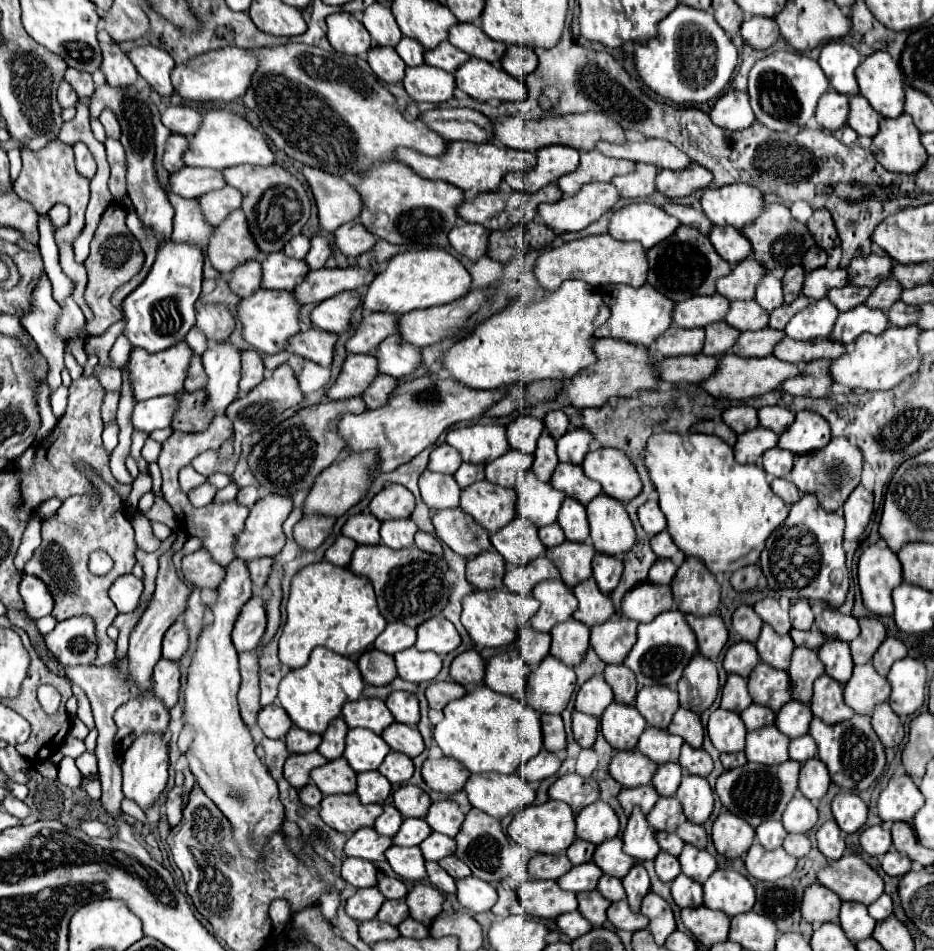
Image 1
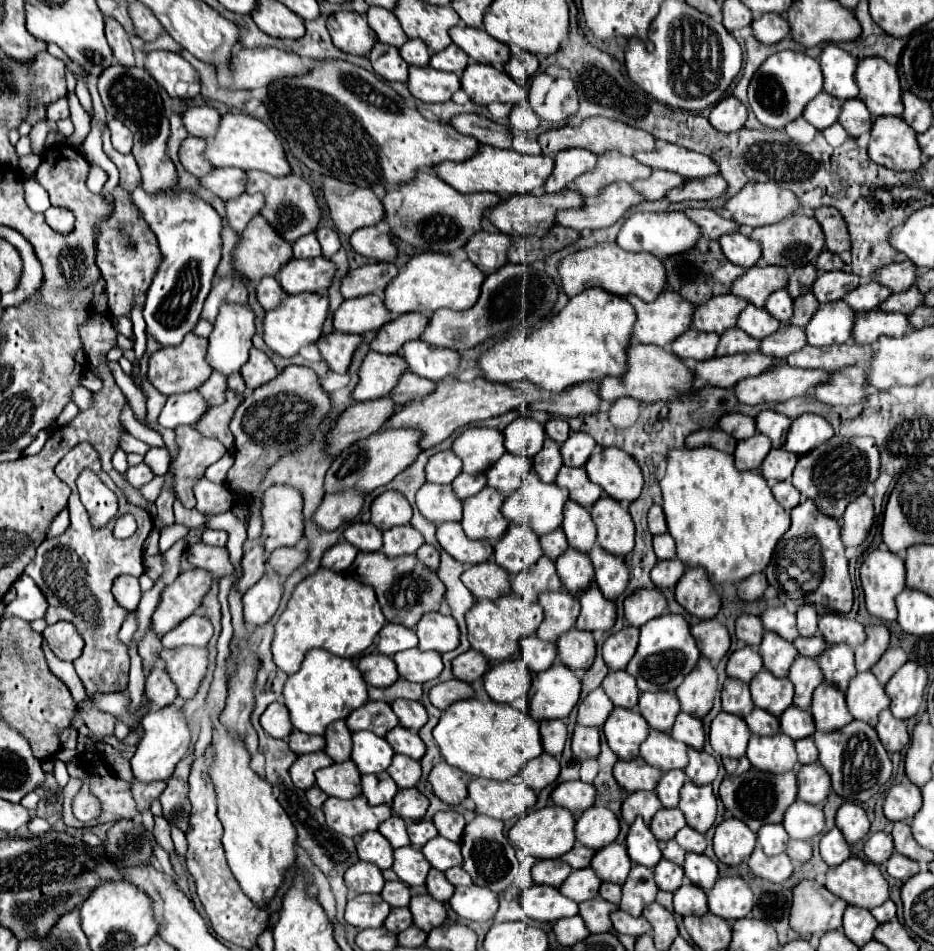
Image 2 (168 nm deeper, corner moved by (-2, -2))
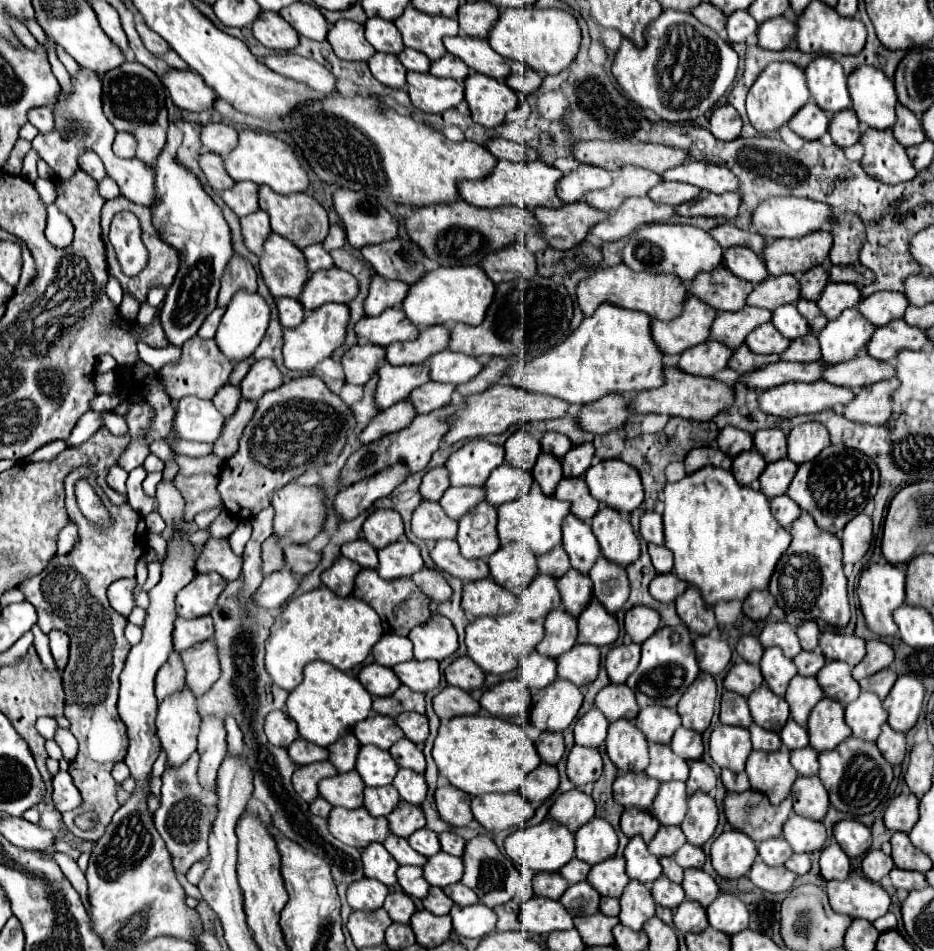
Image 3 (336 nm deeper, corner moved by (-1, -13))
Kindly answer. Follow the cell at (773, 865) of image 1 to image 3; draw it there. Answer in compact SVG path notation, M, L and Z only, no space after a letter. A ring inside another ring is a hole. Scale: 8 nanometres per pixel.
M760 858L752 864L748 878L766 892L788 892L792 888L792 882L796 878L794 872L790 872L786 866L766 866Z

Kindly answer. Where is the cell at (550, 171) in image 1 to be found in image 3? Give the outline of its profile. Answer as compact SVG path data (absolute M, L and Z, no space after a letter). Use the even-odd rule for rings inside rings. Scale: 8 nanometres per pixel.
M580 164L574 172L564 174L558 182L556 194L562 202L576 202L580 200L586 192L590 190L598 190L598 188L608 188L612 184L612 176L610 172L606 172L604 168L598 166L590 166L590 164Z

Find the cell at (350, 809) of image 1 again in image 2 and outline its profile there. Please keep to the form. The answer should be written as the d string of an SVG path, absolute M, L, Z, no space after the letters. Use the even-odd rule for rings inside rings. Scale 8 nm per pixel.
M363 795L349 801L329 797L323 803L323 813L331 829L345 837L357 837L365 831L377 829L385 819L389 819L391 807L387 805L371 807Z

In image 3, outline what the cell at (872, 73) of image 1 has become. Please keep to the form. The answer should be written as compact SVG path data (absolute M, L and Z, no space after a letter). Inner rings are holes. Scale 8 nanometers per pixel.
M860 66L848 76L848 92L858 120L870 128L892 128L896 120L896 92L886 74L874 66Z

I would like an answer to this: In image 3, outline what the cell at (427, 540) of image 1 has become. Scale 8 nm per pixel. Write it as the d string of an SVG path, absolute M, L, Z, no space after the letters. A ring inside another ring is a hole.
M422 568L420 572L416 572L412 576L412 580L416 582L416 586L426 594L430 596L434 602L442 602L442 600L448 600L450 594L452 594L452 588L448 586L444 574L440 570L432 570L432 568Z

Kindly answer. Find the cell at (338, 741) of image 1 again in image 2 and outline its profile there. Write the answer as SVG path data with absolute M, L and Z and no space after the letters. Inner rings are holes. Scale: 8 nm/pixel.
M335 721L335 723L331 723L331 725L327 727L325 741L327 741L325 753L327 753L335 763L347 761L347 759L351 757L353 743L351 743L351 731L347 729L345 721Z

